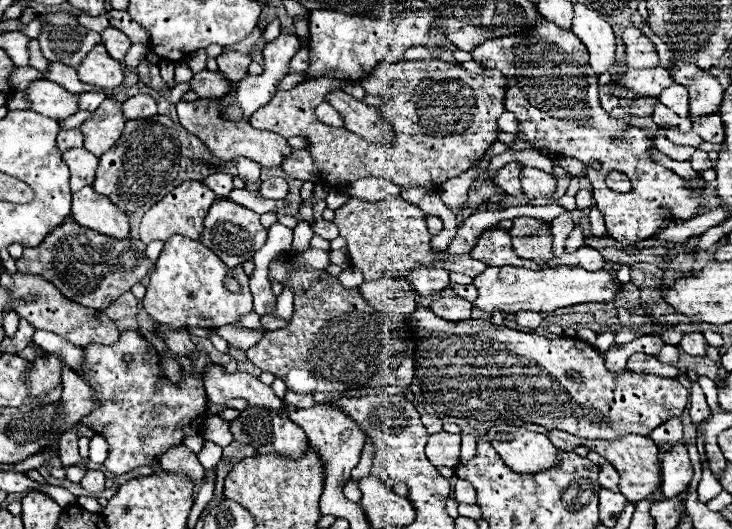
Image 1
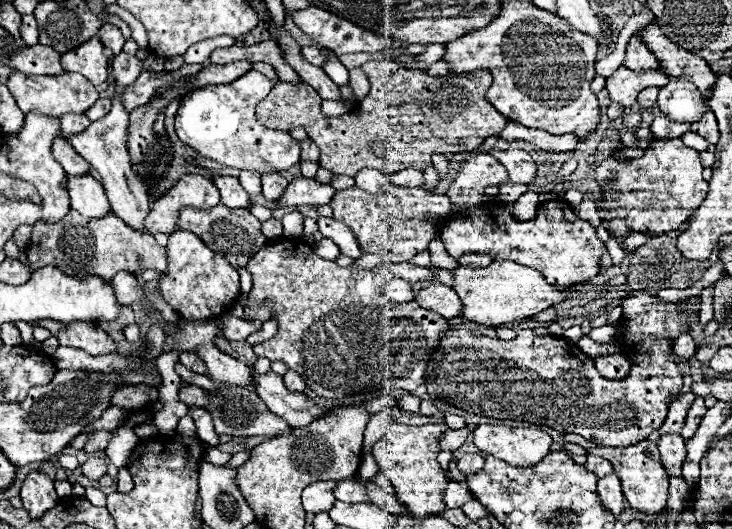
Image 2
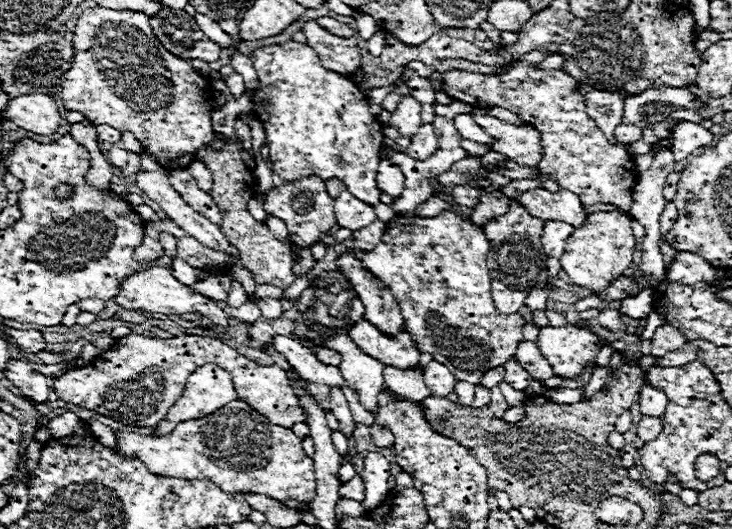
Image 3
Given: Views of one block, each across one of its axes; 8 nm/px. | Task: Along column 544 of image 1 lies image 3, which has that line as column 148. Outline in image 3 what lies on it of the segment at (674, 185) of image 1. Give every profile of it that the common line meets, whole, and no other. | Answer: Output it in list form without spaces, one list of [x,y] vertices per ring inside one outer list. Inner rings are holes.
[[[94,6],[94,8],[88,8],[80,18],[78,18],[78,24],[76,24],[76,34],[74,34],[74,62],[70,66],[68,72],[64,72],[62,76],[62,100],[64,100],[64,106],[66,110],[72,110],[72,112],[84,112],[84,116],[94,124],[108,124],[120,132],[132,132],[142,144],[144,144],[144,150],[148,154],[152,154],[158,164],[162,168],[170,168],[170,170],[176,170],[176,168],[186,168],[192,160],[194,160],[194,154],[196,150],[202,146],[202,144],[208,144],[212,138],[214,138],[214,130],[212,130],[212,110],[214,110],[214,100],[216,100],[216,92],[210,88],[210,82],[196,74],[192,64],[188,60],[180,60],[178,56],[172,56],[158,40],[156,36],[152,34],[152,28],[150,28],[150,20],[146,14],[142,12],[130,12],[130,10],[110,10],[110,8],[100,8],[100,6]]]

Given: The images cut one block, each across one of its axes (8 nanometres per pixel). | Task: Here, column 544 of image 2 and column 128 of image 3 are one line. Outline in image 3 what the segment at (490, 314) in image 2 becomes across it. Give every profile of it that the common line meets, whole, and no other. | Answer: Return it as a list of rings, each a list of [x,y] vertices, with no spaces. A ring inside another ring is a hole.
[[[152,266],[148,270],[136,272],[132,274],[120,288],[120,294],[114,298],[118,302],[118,306],[126,308],[126,310],[142,310],[142,312],[160,312],[160,314],[186,314],[186,312],[198,312],[206,318],[210,318],[214,324],[218,326],[228,326],[228,318],[226,314],[214,304],[214,300],[192,292],[188,286],[184,286],[182,282],[178,282],[170,268],[162,268],[162,266]]]

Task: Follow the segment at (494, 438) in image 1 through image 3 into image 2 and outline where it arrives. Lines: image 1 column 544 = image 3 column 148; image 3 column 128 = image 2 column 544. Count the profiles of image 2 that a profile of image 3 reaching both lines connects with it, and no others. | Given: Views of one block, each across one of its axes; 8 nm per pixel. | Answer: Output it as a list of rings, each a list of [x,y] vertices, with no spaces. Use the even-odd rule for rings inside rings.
[[[480,424],[474,430],[474,444],[480,452],[492,454],[506,464],[532,466],[550,452],[552,438],[534,428]]]

